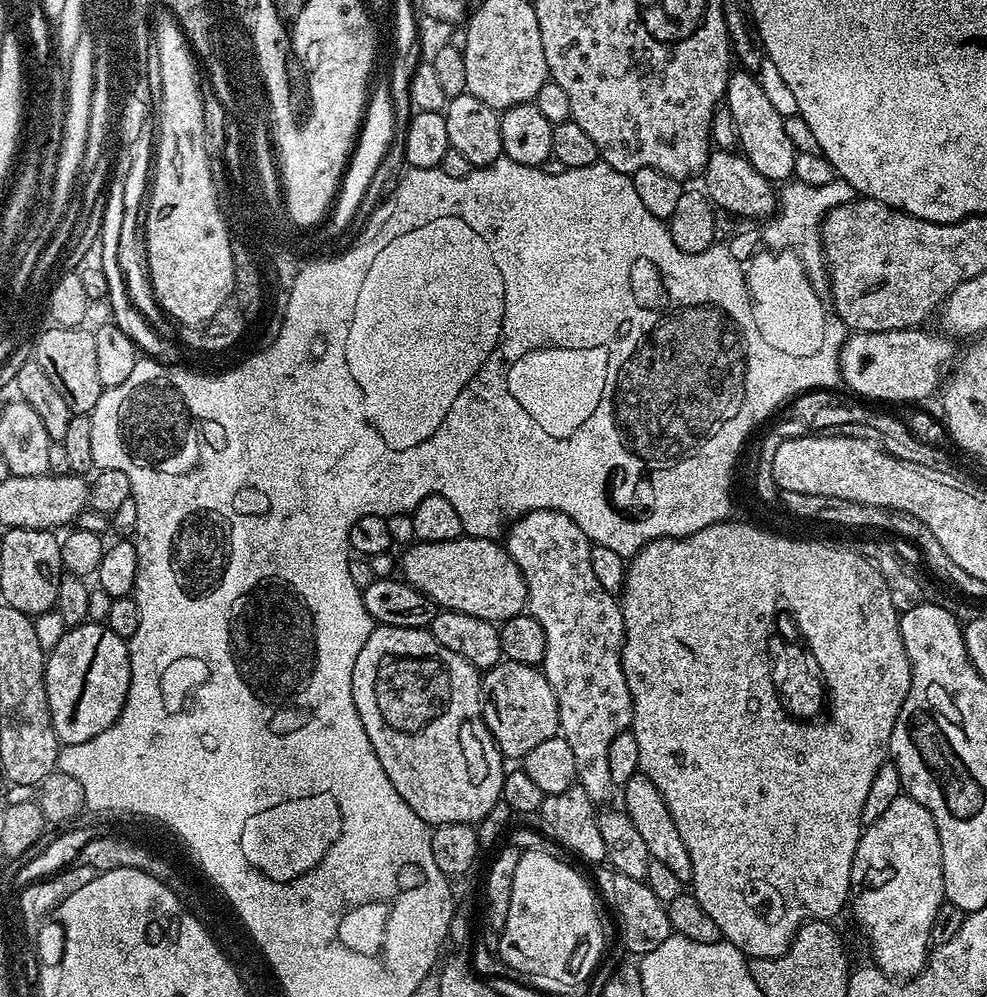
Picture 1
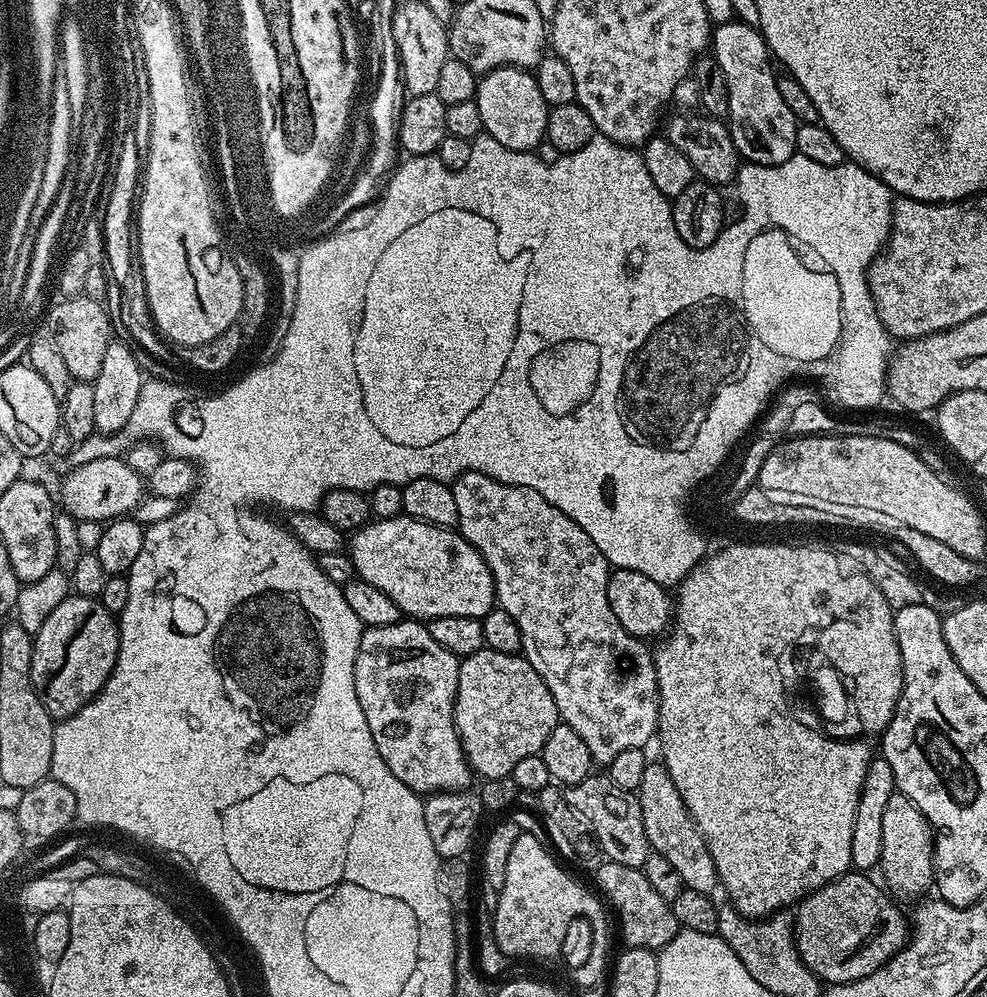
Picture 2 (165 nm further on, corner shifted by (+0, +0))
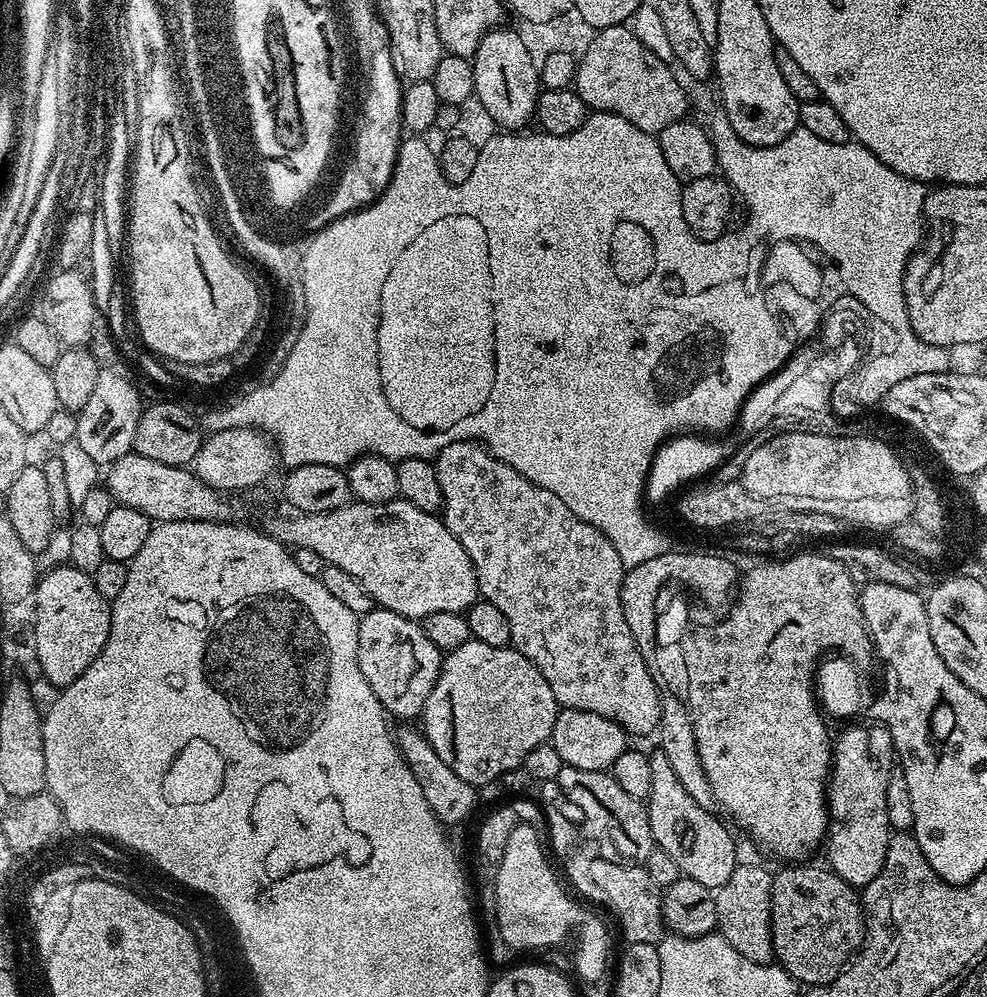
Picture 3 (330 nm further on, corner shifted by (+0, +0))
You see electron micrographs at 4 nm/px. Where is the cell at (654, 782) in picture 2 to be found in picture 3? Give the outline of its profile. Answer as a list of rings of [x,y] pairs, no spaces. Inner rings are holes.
[[[659,750],[651,753],[650,798],[646,802],[650,830],[655,847],[666,850],[674,862],[678,862],[681,877],[702,882],[710,889],[721,888],[734,874],[738,857],[736,844],[728,833],[729,825],[719,820],[715,811],[698,806],[690,793],[678,782],[666,754]],[[728,827],[728,828],[727,828]]]

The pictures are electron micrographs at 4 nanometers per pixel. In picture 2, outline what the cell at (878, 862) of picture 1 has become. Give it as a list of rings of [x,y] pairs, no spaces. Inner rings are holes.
[[[893,792],[882,813],[882,854],[878,865],[878,872],[884,875],[883,883],[889,893],[897,897],[923,897],[923,892],[933,887],[933,843],[932,828],[922,810],[918,810],[918,806],[914,806],[914,802],[910,802],[910,798],[906,798],[901,792]]]

